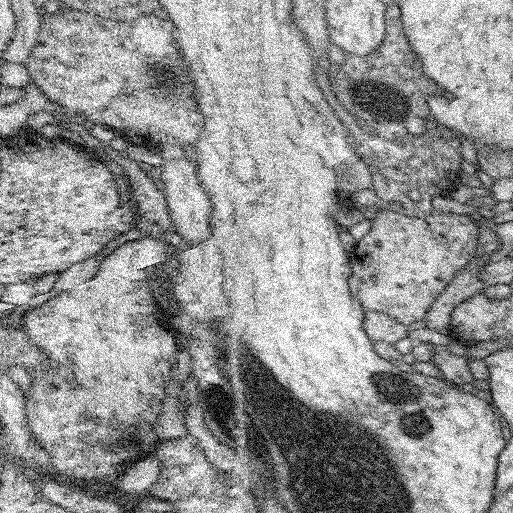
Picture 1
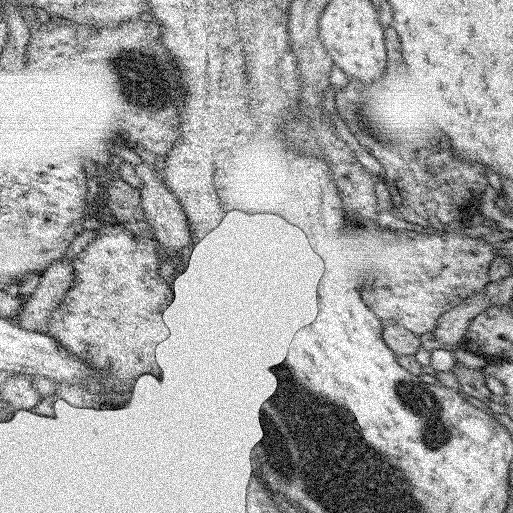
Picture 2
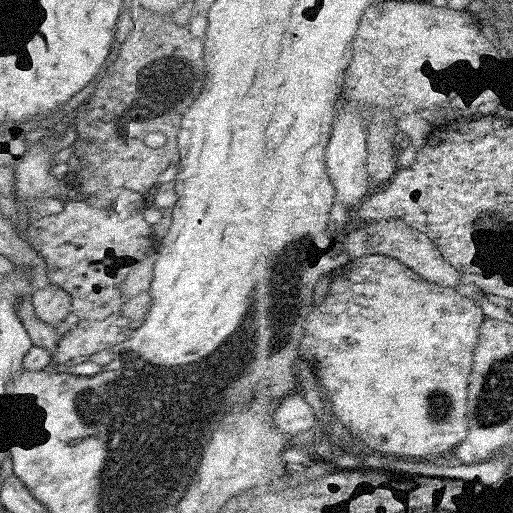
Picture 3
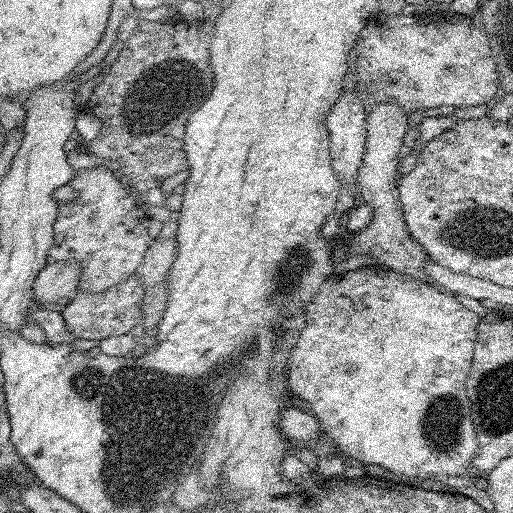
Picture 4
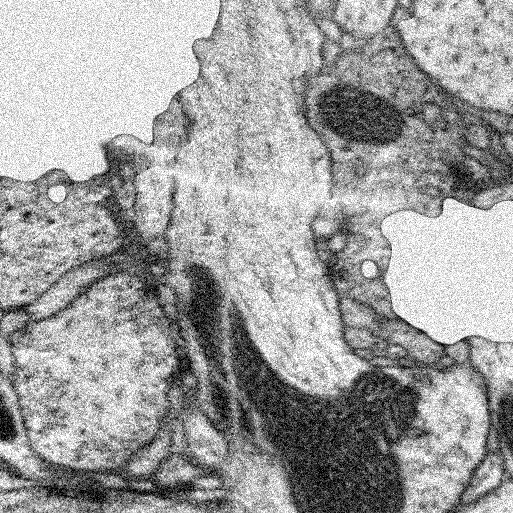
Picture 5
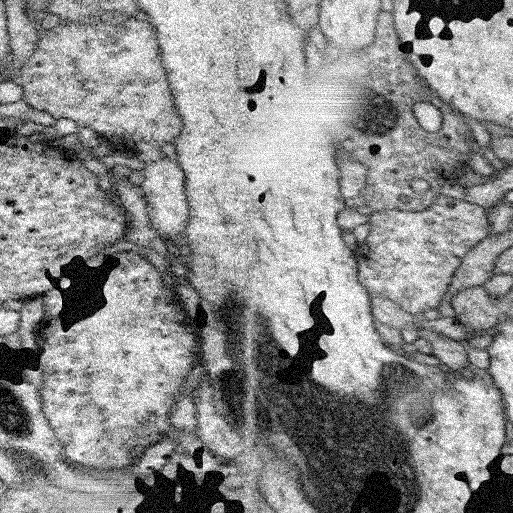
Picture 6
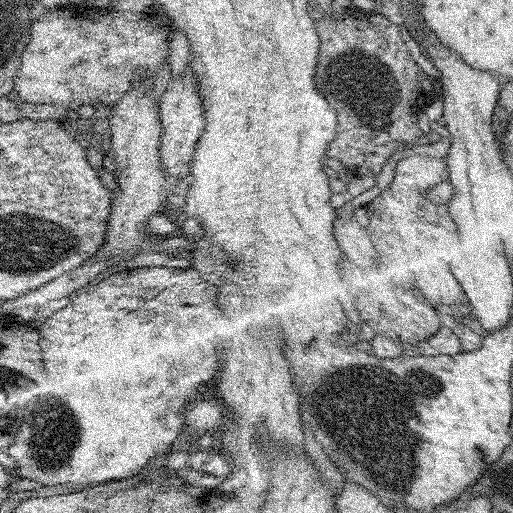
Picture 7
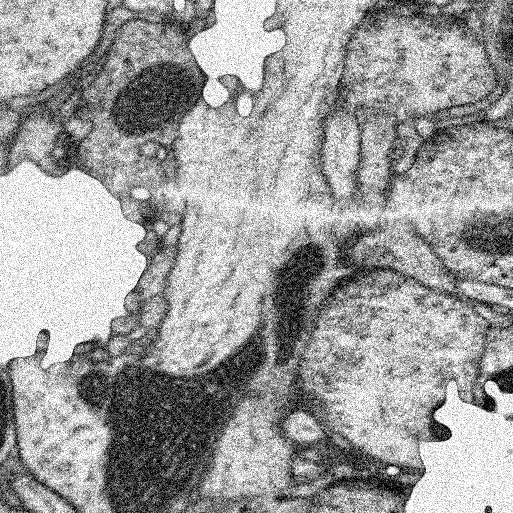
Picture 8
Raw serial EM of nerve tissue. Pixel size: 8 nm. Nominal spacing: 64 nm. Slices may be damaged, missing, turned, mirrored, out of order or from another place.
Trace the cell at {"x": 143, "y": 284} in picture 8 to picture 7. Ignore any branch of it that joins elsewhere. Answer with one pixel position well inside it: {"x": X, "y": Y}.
{"x": 353, "y": 239}

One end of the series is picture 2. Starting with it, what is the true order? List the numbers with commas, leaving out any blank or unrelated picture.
2, 1, 6, 5, 3, 8, 4, 7

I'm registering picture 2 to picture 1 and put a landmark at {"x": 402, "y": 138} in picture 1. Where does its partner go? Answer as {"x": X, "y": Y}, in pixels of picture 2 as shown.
{"x": 422, "y": 156}

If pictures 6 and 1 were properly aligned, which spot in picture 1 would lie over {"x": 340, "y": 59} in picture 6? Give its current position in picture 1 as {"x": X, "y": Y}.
{"x": 348, "y": 54}

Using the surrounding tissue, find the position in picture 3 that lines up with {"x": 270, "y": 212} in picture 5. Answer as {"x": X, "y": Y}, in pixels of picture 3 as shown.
{"x": 217, "y": 188}

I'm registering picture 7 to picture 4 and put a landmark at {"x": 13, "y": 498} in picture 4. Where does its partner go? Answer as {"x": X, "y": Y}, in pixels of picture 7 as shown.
{"x": 512, "y": 501}

